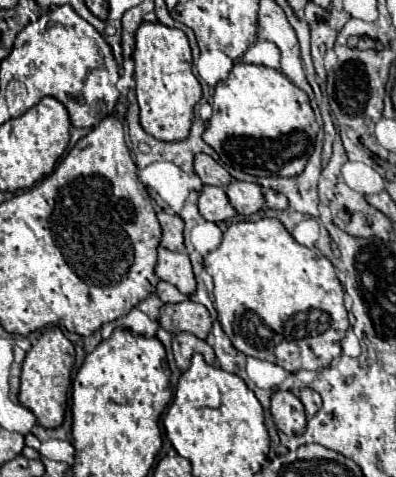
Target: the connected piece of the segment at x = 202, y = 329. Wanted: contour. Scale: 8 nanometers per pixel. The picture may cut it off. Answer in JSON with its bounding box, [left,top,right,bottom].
[160,299,212,339]

